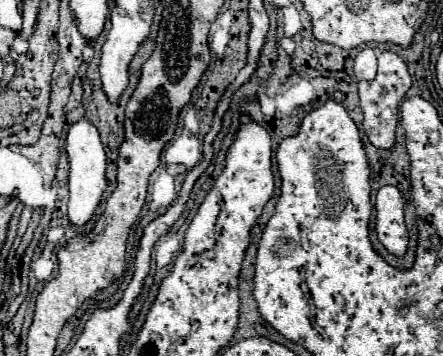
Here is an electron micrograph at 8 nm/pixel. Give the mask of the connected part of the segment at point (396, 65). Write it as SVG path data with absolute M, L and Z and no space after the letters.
M382 52L378 54L378 76L372 82L360 82L358 90L360 90L360 106L364 112L364 130L368 140L378 146L378 148L392 148L394 146L394 130L396 130L396 122L398 122L398 108L400 108L400 100L404 100L406 92L412 86L412 78L408 72L406 62L394 54L394 52Z

